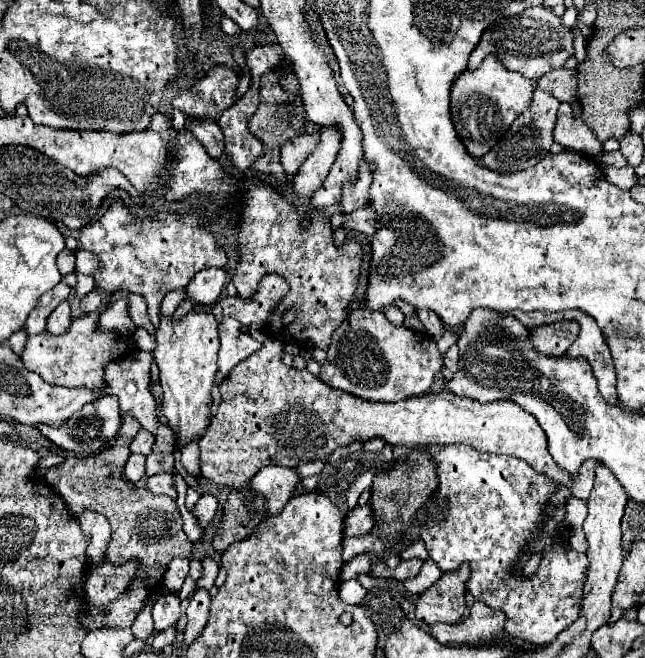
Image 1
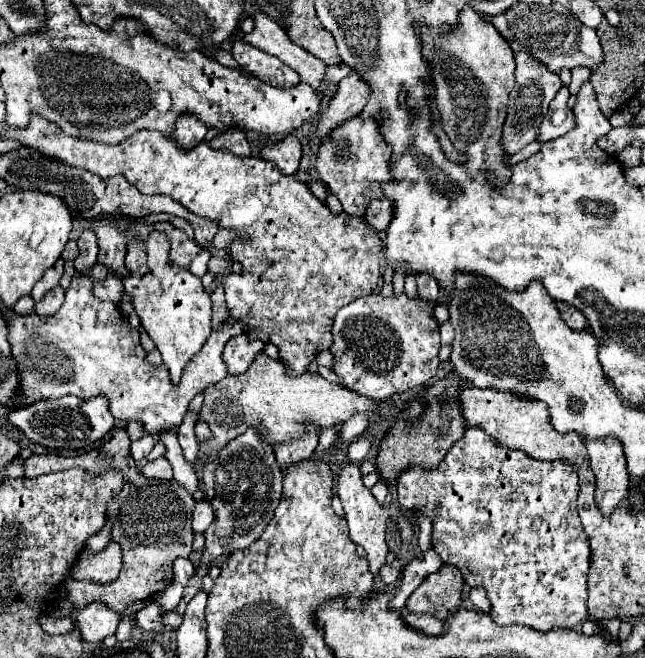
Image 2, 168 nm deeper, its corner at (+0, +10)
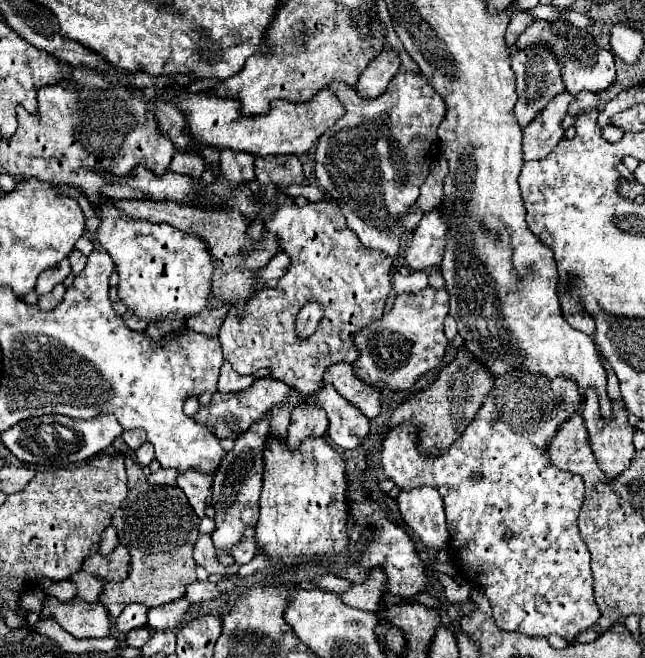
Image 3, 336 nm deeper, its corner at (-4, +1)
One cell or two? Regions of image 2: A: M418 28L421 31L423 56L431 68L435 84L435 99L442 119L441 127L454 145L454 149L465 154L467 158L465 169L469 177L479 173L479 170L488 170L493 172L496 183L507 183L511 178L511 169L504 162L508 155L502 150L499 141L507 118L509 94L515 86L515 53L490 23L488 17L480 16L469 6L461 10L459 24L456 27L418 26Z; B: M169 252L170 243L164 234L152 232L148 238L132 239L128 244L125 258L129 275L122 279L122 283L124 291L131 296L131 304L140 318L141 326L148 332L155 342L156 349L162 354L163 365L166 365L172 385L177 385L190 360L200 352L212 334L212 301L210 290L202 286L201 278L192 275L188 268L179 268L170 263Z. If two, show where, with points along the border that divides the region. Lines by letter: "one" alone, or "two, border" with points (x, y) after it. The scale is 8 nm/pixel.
A: one
B: one

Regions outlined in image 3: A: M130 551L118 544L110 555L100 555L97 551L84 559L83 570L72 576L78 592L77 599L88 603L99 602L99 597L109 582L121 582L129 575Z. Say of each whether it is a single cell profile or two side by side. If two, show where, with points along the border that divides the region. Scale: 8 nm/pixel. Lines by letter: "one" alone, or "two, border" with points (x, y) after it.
A: two, border (82, 571), (93, 573), (102, 577), (107, 582)

